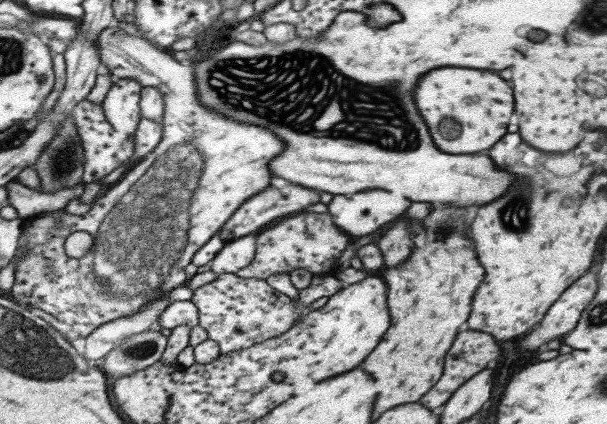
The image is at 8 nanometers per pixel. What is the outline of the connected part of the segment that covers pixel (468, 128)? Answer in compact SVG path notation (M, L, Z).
M433 69L419 77L413 89L413 101L423 123L429 125L427 131L433 143L445 153L477 153L489 149L501 135L507 133L505 125L513 113L513 97L507 81L493 71L477 69Z

